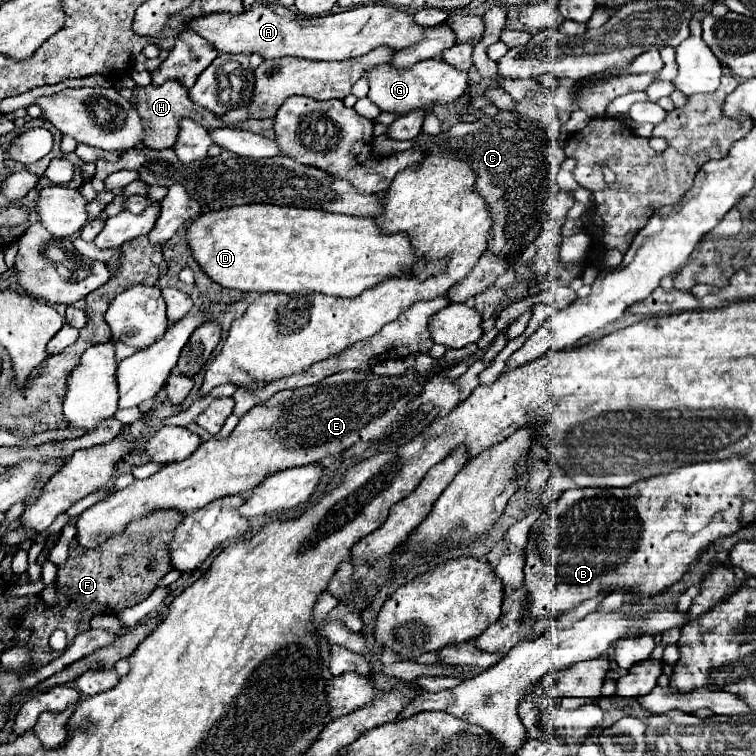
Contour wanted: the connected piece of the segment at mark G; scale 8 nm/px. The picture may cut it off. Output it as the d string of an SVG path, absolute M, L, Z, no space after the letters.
M434 57L434 59L420 61L412 65L410 69L396 69L396 67L390 67L390 63L376 65L376 67L370 67L364 73L364 77L368 79L368 85L370 85L368 99L374 105L378 105L382 111L394 111L394 113L404 115L418 107L430 109L432 105L442 105L442 103L458 99L466 91L468 75L444 63L440 57Z

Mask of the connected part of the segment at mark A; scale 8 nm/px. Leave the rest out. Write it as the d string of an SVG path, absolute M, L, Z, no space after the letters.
M254 3L244 13L210 13L194 17L188 29L196 31L208 43L212 43L218 53L258 53L262 59L278 57L300 57L316 61L342 61L350 57L360 57L380 45L394 49L404 49L422 39L424 27L412 21L408 11L400 11L390 5L358 5L342 13L324 17L300 17L288 7L274 3Z

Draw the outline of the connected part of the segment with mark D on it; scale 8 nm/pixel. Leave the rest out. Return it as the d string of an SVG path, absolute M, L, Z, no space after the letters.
M262 203L198 215L186 227L186 243L214 283L246 293L316 291L356 297L384 277L406 275L414 259L408 235L382 235L370 217Z

